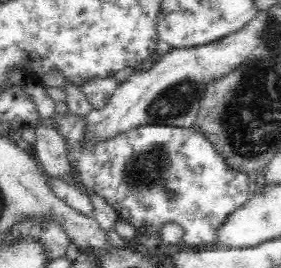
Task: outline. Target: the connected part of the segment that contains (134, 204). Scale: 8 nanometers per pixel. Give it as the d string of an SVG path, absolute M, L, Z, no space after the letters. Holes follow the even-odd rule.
M54 113L50 119L58 124L58 133L69 143L71 170L77 173L86 189L115 208L119 219L132 223L136 232L158 237L165 223L178 223L183 229L183 242L187 247L214 243L224 221L233 211L247 202L250 197L249 178L233 170L223 156L216 151L212 142L195 128L171 127L166 124L142 124L136 128L118 132L104 141L87 143L85 130L87 117L59 116ZM168 193L174 193L170 199Z

